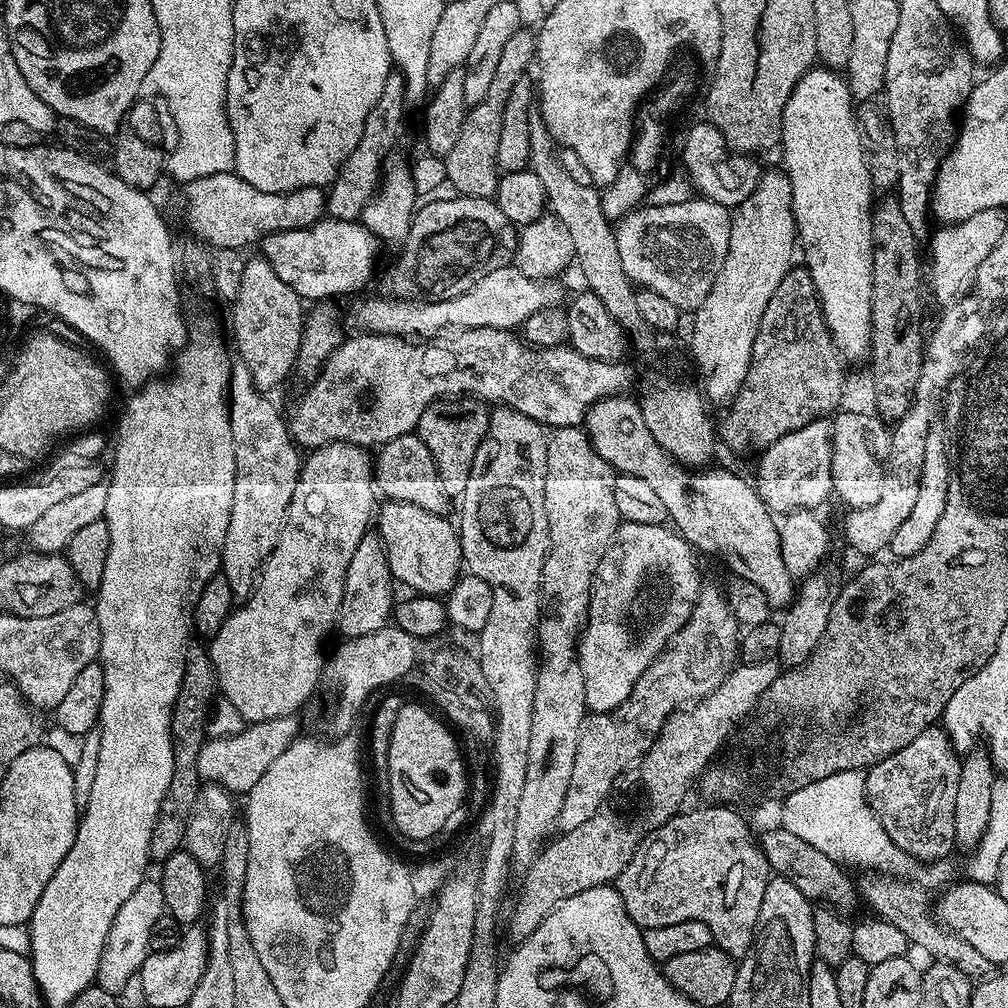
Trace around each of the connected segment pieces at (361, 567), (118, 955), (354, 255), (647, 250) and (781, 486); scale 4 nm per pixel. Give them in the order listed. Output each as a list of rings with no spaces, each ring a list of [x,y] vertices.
[[[379,535],[364,536],[362,542],[358,542],[358,550],[354,550],[354,558],[350,558],[350,566],[346,570],[342,602],[336,615],[336,628],[341,632],[341,637],[374,634],[374,630],[385,627],[394,612],[392,588],[394,589],[394,581],[384,553],[384,544]]]
[[[146,878],[140,883],[138,890],[134,890],[134,894],[130,894],[130,898],[122,902],[110,926],[102,962],[96,975],[101,988],[120,994],[131,980],[133,983],[134,977],[140,971],[141,961],[149,951],[148,932],[154,926],[154,922],[158,922],[158,918],[165,915],[165,912],[164,895],[160,893],[160,881],[156,878]]]
[[[325,218],[310,228],[295,228],[285,232],[275,232],[263,237],[262,255],[274,266],[278,278],[290,286],[305,301],[326,302],[330,296],[344,296],[347,292],[356,292],[372,276],[376,268],[376,247],[378,241],[370,229],[356,220],[333,220]]]
[[[689,198],[686,202],[677,204],[648,204],[647,206],[637,207],[635,210],[619,221],[615,229],[616,241],[618,242],[618,258],[622,258],[622,270],[632,281],[633,285],[641,289],[662,294],[662,298],[667,298],[669,302],[674,302],[682,310],[695,310],[699,308],[700,303],[710,294],[714,282],[718,278],[718,270],[722,270],[722,262],[726,258],[726,250],[730,246],[730,226],[732,225],[732,214],[729,209],[722,207],[718,202],[705,200],[703,198]]]
[[[827,419],[815,420],[790,434],[782,434],[778,442],[763,449],[754,487],[774,514],[784,516],[799,508],[819,509],[833,495],[832,425]]]

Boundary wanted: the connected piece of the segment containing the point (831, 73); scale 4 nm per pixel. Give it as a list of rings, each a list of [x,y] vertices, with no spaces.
[[[813,66],[798,81],[782,114],[780,144],[784,148],[782,170],[787,173],[792,187],[792,213],[796,219],[798,244],[804,248],[803,263],[810,278],[814,278],[822,314],[832,340],[840,349],[845,361],[860,360],[869,355],[872,346],[872,210],[874,187],[867,172],[866,158],[857,124],[848,81],[839,71]]]

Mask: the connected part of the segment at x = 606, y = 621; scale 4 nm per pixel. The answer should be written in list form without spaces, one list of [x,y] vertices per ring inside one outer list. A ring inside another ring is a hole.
[[[621,523],[592,579],[588,623],[578,637],[589,713],[612,712],[626,702],[634,682],[686,626],[702,587],[696,559],[692,545],[671,527]]]

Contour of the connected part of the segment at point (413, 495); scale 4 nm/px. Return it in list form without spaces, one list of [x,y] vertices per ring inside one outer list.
[[[415,434],[399,436],[379,445],[377,452],[380,453],[375,453],[374,456],[374,484],[381,497],[410,502],[439,516],[449,511],[447,508],[450,498],[442,490],[434,460],[430,458],[430,450],[426,450],[426,442],[422,442],[419,436]]]

